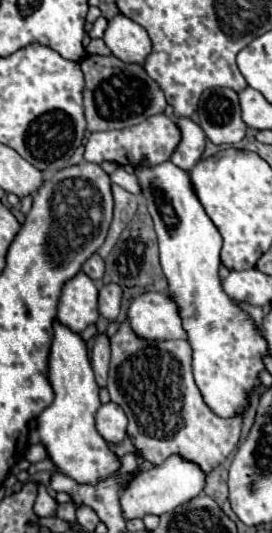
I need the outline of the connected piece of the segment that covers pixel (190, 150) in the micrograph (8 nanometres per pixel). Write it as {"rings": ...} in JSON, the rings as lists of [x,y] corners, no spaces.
{"rings":[[[181,117],[177,119],[177,125],[181,129],[181,143],[171,155],[171,161],[179,165],[179,169],[189,171],[203,155],[205,151],[205,133],[199,125],[195,125],[191,119]]]}

